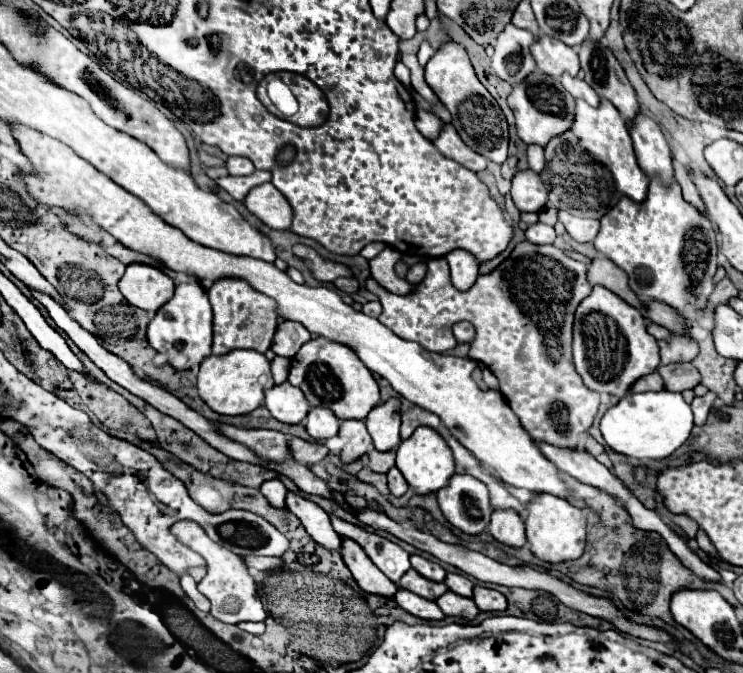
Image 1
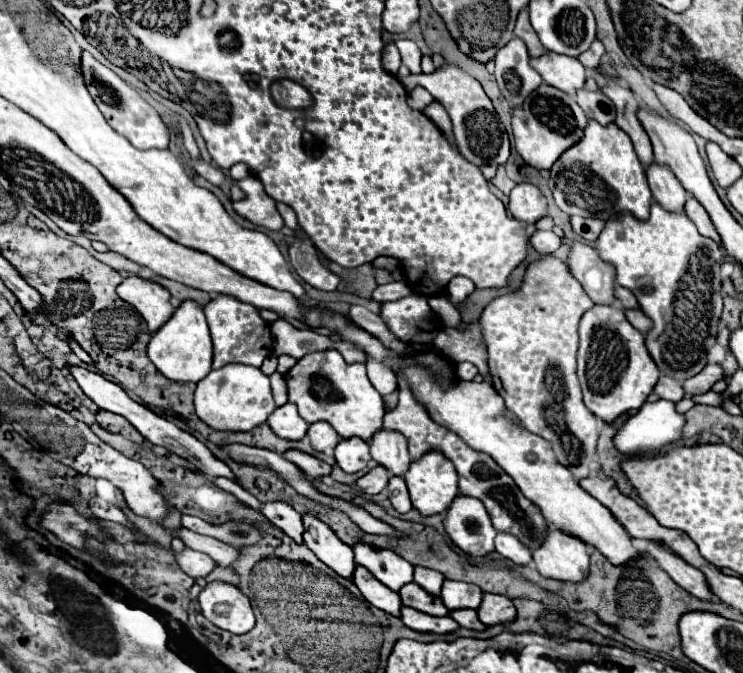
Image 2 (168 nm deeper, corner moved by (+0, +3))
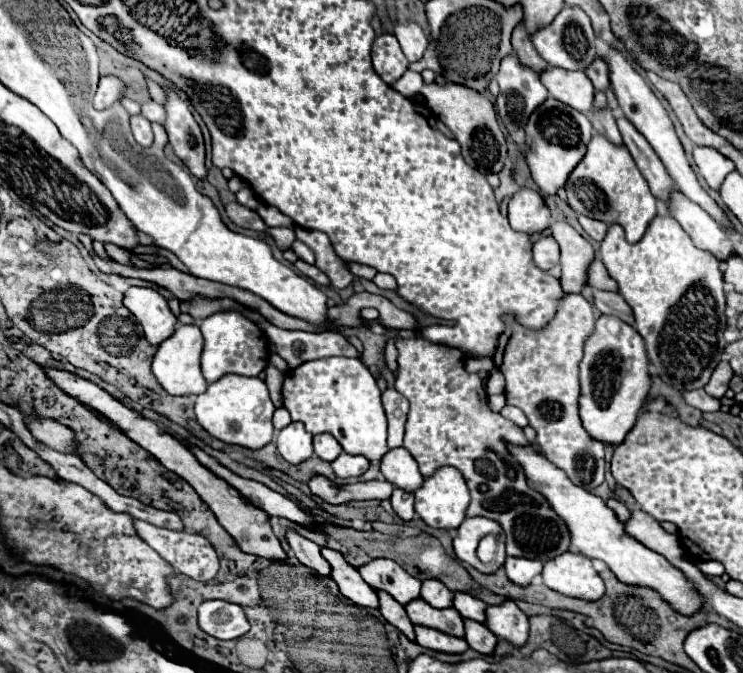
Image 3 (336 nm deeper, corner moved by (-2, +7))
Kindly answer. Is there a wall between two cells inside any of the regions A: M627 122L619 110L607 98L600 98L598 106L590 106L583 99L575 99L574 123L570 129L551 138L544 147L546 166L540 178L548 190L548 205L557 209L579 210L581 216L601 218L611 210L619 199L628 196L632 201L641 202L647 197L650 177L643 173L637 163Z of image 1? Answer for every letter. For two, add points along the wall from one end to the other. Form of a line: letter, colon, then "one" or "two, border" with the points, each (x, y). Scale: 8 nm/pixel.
A: one

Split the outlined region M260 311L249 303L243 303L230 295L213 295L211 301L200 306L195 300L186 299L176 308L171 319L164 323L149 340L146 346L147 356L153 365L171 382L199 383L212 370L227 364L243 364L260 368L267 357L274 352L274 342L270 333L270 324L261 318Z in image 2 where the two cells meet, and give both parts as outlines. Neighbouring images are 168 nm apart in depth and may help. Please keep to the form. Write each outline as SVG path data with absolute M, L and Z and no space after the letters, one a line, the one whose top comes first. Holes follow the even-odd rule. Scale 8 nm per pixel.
M213 295L203 308L212 340L212 370L227 364L243 364L260 368L274 352L270 324L261 318L260 311L230 295Z
M192 299L180 303L171 319L153 334L146 350L160 375L171 382L196 384L202 381L212 371L212 340L202 306Z

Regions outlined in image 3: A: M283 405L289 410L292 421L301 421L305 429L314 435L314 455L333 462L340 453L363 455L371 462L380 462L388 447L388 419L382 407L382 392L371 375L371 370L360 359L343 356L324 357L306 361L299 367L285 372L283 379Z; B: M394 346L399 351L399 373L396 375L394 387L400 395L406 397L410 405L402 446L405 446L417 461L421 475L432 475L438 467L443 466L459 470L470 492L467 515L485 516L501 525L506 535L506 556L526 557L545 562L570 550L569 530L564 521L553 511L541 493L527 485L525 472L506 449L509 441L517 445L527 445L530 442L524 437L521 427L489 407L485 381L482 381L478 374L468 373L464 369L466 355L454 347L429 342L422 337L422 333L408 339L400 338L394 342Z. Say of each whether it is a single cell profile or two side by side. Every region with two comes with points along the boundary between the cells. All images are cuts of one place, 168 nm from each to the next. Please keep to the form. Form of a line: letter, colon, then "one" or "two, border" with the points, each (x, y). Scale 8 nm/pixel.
A: two, border (314, 436), (318, 432), (328, 432), (344, 451)
B: one

